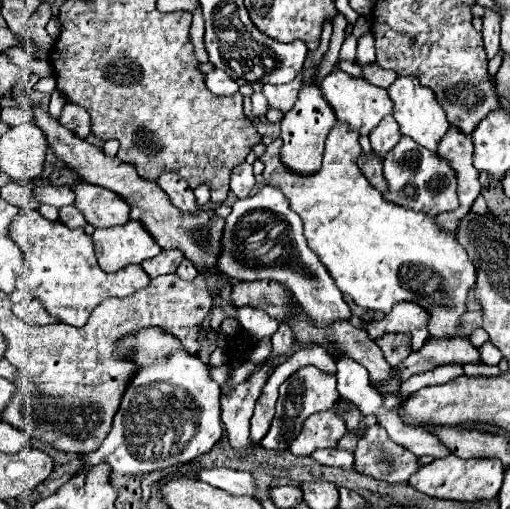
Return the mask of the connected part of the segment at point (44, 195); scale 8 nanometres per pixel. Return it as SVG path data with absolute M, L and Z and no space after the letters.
M35 186L33 196L39 204L51 204L51 206L65 206L65 204L73 204L75 194L69 186Z

